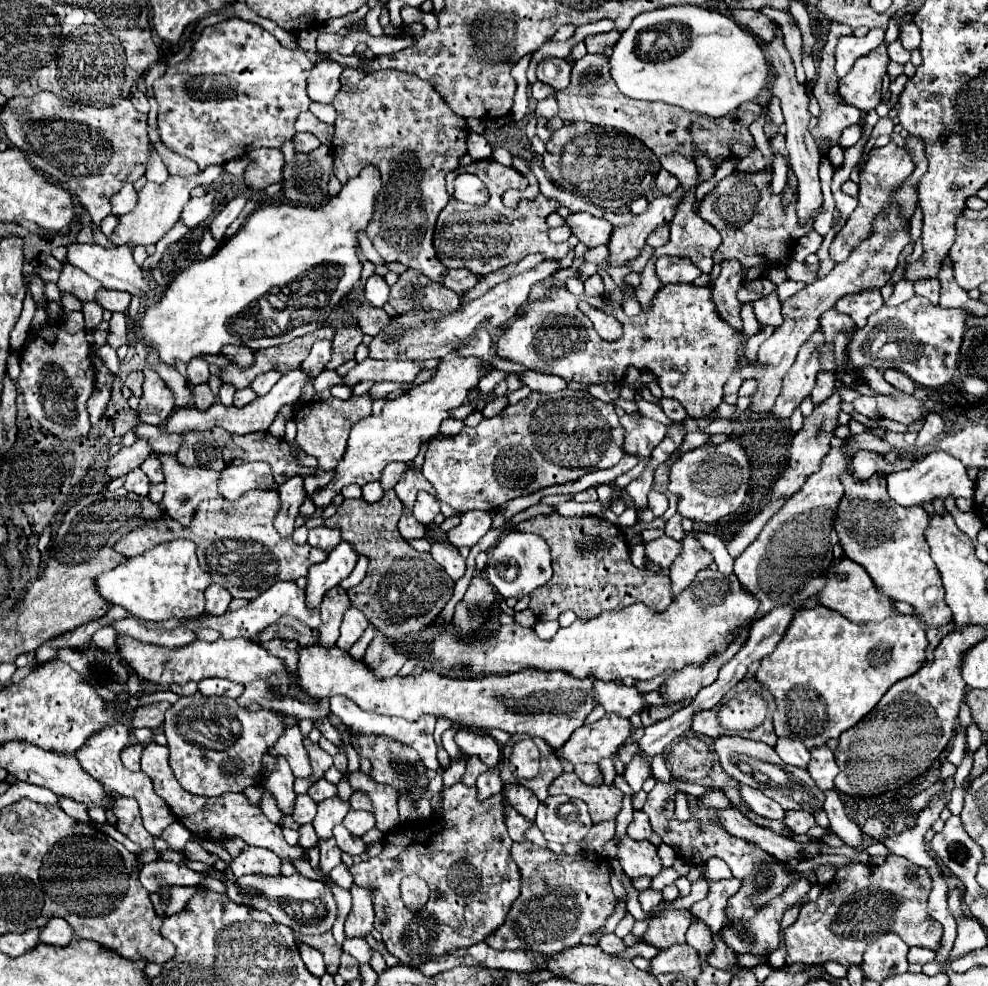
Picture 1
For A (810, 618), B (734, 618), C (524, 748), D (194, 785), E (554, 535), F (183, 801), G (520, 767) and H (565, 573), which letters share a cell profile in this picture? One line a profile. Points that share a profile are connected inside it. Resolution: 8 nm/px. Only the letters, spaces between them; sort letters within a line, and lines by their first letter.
A
B
C G
D
E H
F

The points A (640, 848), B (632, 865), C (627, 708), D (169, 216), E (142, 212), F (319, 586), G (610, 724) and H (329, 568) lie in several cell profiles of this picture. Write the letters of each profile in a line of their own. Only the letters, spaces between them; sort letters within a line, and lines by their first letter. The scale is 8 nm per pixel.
A B
C
D E
F H
G

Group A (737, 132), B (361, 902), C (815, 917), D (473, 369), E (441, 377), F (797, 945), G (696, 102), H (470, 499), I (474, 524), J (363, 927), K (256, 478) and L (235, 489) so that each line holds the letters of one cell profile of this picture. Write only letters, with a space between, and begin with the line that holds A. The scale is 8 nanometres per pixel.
A
B J
C F
D E
G
H
I
K L

